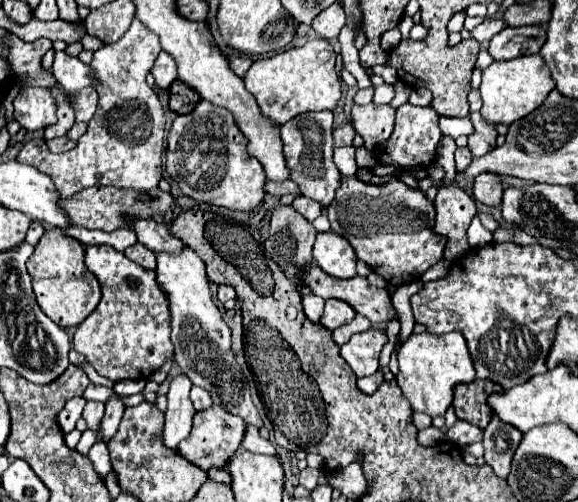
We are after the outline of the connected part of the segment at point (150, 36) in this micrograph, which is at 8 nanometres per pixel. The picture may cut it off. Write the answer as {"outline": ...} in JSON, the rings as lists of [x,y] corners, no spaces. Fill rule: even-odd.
{"outline":[[[134,17],[130,29],[124,33],[124,37],[116,43],[102,45],[98,51],[94,51],[94,57],[90,61],[92,77],[96,79],[96,91],[98,91],[98,109],[94,117],[88,123],[88,131],[78,139],[78,145],[72,151],[66,151],[62,155],[56,155],[46,149],[44,139],[32,139],[24,143],[20,149],[16,161],[34,165],[38,171],[46,173],[52,181],[58,193],[76,193],[80,189],[92,187],[100,183],[100,179],[106,179],[106,185],[114,187],[126,187],[126,189],[154,189],[158,187],[158,181],[162,177],[162,145],[164,145],[164,113],[158,95],[152,87],[146,83],[146,75],[150,73],[158,53],[160,53],[158,35],[148,31],[142,21]],[[116,131],[140,131],[140,141],[126,141],[116,135]]]}

